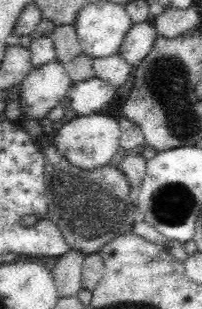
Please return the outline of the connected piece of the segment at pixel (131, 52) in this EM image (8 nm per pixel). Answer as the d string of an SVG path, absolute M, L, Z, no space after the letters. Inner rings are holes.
M150 20L135 23L125 34L118 54L129 65L137 65L151 51L157 36Z

